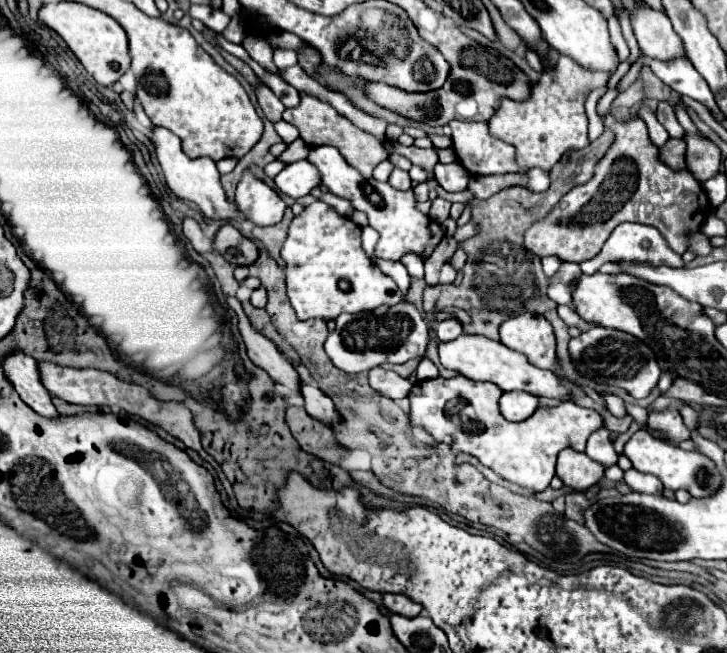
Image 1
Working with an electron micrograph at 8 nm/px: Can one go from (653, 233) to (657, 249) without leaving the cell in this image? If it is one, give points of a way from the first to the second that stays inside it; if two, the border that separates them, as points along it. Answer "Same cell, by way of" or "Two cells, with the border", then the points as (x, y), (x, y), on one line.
Same cell, by way of (655, 241)

